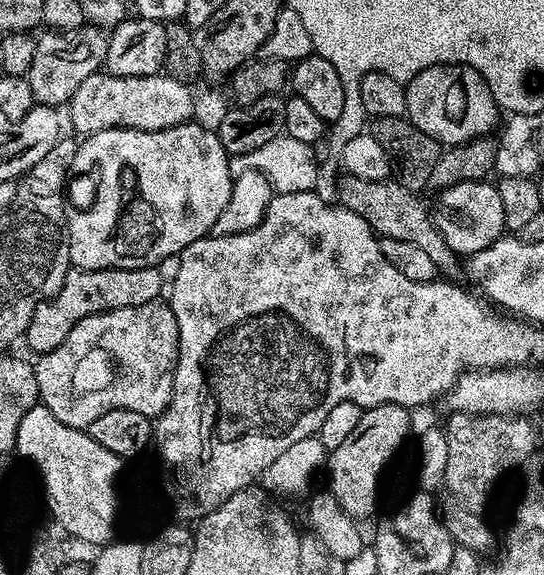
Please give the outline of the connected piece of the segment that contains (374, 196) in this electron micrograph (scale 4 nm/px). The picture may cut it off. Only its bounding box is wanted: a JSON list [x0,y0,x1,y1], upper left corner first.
[338,174,461,277]

